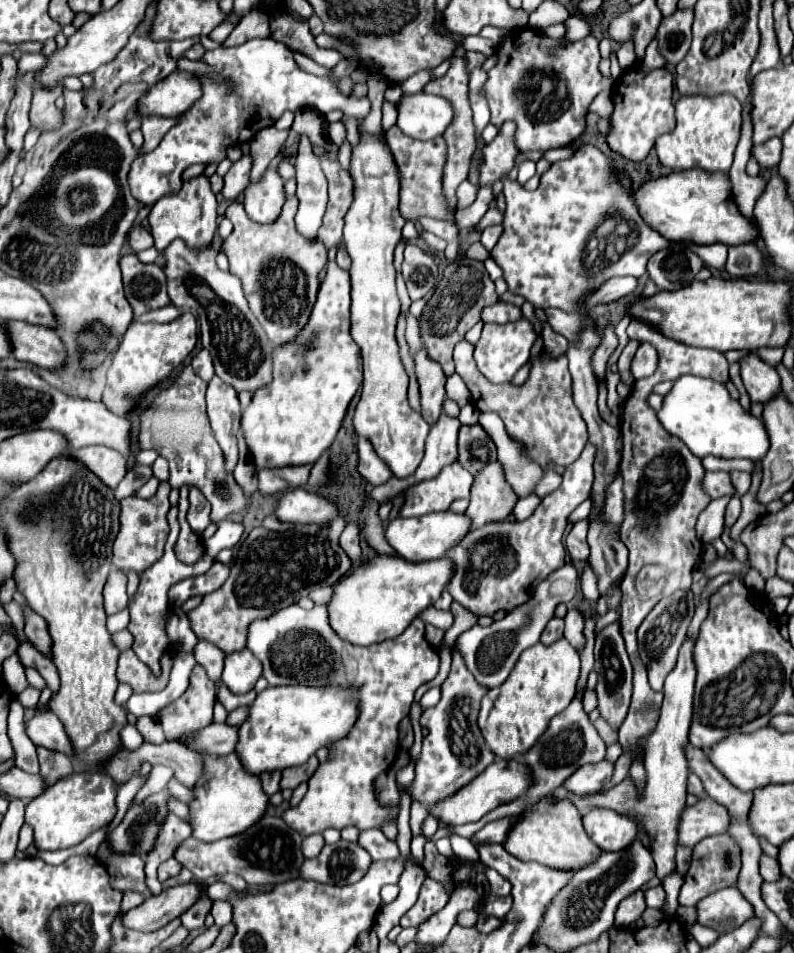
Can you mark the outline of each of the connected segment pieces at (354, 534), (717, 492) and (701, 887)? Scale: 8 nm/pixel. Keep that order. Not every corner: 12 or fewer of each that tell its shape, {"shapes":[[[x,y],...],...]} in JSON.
{"shapes":[[[349,523],[339,545],[349,559],[361,557],[359,529]],[[709,473],[703,487],[713,499],[735,495],[729,473]],[[731,835],[693,849],[681,905],[735,885],[741,847]]]}

